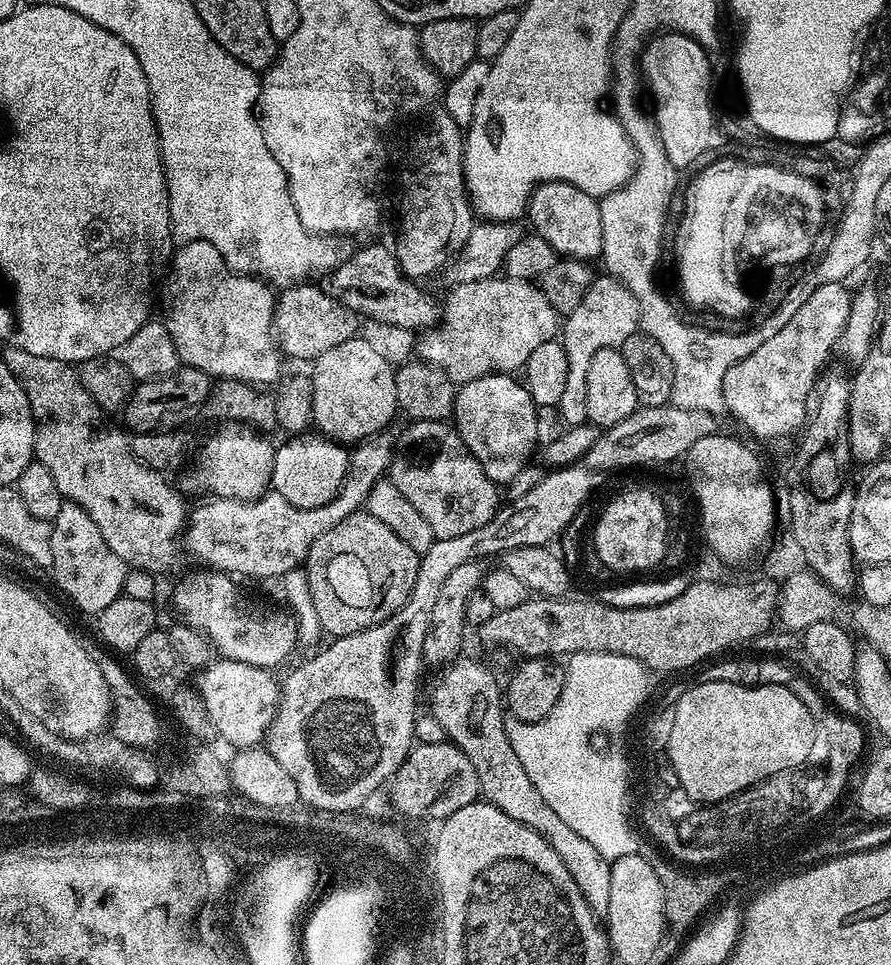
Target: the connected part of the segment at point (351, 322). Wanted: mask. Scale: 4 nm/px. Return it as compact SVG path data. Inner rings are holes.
M296 284L283 293L279 293L272 319L272 331L277 345L285 357L293 356L296 360L315 362L326 350L342 346L342 342L357 335L355 312L344 306L323 287L315 288L312 284Z

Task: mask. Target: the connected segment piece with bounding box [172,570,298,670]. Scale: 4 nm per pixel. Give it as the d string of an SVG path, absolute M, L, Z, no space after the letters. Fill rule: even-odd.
M200 570L197 576L186 577L172 596L176 612L180 615L177 617L201 632L223 659L275 669L275 664L282 663L298 648L296 621L292 619L291 612L283 607L267 608L264 604L248 604L235 582L231 575L215 570Z

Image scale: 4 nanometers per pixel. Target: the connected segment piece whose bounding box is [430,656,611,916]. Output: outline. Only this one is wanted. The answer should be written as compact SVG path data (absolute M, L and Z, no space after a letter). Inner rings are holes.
M466 656L454 660L441 672L444 673L437 678L432 688L430 714L436 719L436 724L442 726L447 739L462 749L473 763L475 773L478 774L481 797L543 837L562 858L593 912L604 916L610 902L611 863L546 805L546 800L534 782L530 781L529 774L523 769L505 732L504 698L495 676L482 663Z

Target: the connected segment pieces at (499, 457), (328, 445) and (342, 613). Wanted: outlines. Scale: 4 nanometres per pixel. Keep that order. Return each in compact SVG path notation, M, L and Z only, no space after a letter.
M493 374L474 378L470 382L459 385L456 394L456 411L454 427L460 433L462 442L474 454L474 458L482 466L482 470L498 486L510 483L523 468L529 467L532 451L536 448L536 431L540 424L536 421L538 405L532 400L527 387L515 375Z
M296 434L285 442L282 446L276 448L274 454L274 470L272 471L271 491L278 493L290 506L298 506L302 510L314 510L318 506L326 506L326 502L333 500L342 486L342 482L348 473L348 462L350 452L345 445L328 439L323 434Z
M368 511L342 518L334 530L326 530L310 546L306 561L310 598L314 598L314 610L318 610L325 633L332 638L349 636L393 616L410 598L419 565L416 552Z

